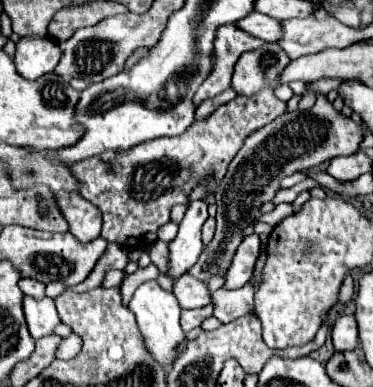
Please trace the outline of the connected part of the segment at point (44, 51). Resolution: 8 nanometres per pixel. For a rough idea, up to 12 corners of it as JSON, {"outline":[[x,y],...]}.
{"outline":[[50,37],[16,43],[16,71],[34,81],[52,73],[60,47]]}

